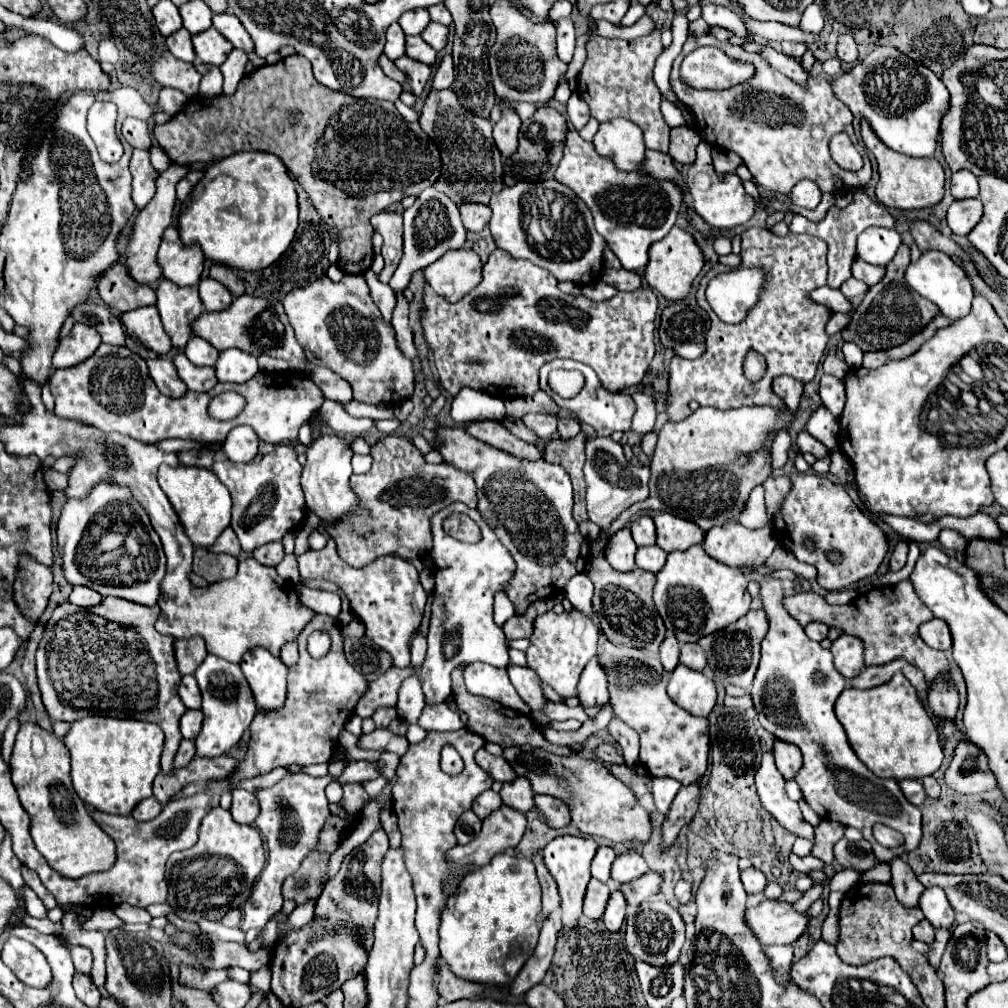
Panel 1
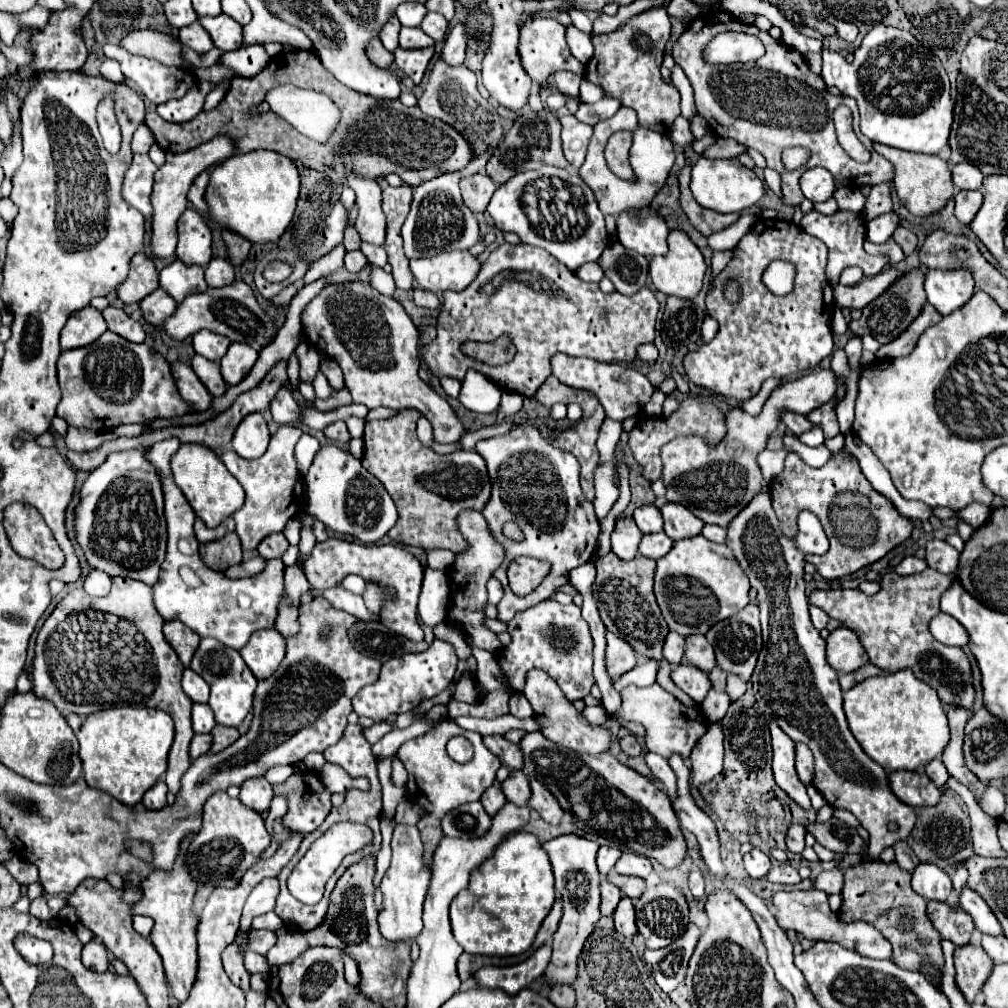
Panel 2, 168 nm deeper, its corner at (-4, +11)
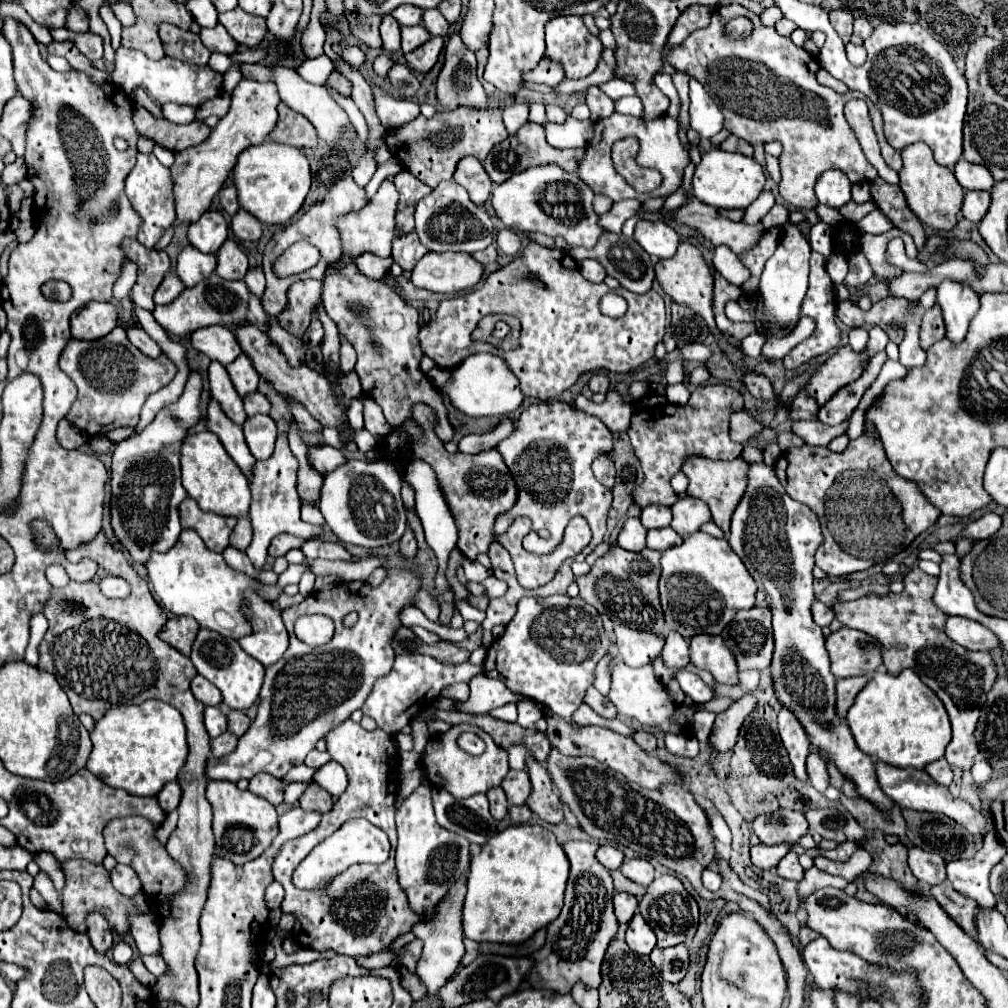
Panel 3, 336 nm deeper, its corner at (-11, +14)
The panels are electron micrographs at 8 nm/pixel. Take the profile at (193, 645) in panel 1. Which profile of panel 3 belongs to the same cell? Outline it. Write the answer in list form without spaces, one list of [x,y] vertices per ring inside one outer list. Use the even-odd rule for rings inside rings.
[[[180,616],[180,618],[170,618],[164,628],[160,630],[160,638],[164,642],[168,642],[170,646],[174,646],[176,650],[180,650],[184,656],[188,656],[192,652],[192,642],[196,640],[200,626],[194,618],[188,616]]]

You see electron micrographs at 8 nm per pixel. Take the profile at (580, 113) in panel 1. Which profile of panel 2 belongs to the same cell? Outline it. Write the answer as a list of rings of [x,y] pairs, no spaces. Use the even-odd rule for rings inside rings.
[[[581,79],[581,91],[579,91],[579,95],[581,95],[581,101],[583,103],[595,103],[595,101],[599,101],[599,99],[603,99],[605,95],[603,95],[605,91],[599,87],[599,85],[595,85],[595,83],[591,83],[589,79]]]

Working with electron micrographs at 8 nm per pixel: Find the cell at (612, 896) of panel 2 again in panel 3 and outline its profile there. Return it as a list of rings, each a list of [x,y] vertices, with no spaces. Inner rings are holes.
[[[618,892],[614,896],[614,914],[616,914],[618,922],[630,922],[630,918],[634,916],[636,910],[638,910],[638,900],[632,894]]]

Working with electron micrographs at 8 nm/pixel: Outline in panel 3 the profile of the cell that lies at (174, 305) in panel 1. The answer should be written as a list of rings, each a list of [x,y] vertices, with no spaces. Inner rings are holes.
[[[186,246],[176,264],[176,276],[184,282],[186,288],[196,286],[204,278],[208,278],[216,268],[216,256],[214,254],[202,254],[194,246]]]

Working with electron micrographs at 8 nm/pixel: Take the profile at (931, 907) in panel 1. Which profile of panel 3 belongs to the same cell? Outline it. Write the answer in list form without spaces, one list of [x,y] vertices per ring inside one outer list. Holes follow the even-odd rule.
[[[910,848],[908,850],[908,864],[912,874],[926,886],[938,886],[946,882],[946,870],[944,870],[944,858],[934,852],[926,852],[920,848]]]

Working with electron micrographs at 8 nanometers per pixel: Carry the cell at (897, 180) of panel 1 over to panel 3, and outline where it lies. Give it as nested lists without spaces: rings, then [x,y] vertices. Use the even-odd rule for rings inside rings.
[[[912,144],[900,150],[904,168],[900,170],[900,188],[908,200],[908,206],[918,216],[918,220],[936,230],[950,230],[958,222],[958,212],[964,200],[964,188],[958,184],[954,172],[948,166],[940,166],[932,150],[926,144]]]

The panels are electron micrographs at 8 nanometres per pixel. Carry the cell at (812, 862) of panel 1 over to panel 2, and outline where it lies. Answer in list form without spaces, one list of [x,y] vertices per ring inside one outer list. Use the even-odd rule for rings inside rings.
[[[789,825],[787,829],[787,849],[793,853],[801,853],[805,847],[805,827],[803,825]]]

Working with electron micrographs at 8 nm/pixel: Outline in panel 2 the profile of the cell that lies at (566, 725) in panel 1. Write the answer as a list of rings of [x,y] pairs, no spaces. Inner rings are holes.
[[[586,706],[582,715],[593,725],[602,725],[607,720],[607,712],[602,706]]]

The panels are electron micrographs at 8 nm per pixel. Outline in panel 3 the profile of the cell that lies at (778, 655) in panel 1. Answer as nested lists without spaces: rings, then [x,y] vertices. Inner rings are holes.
[[[750,464],[748,478],[750,482],[744,498],[732,516],[728,544],[740,556],[758,588],[766,592],[774,630],[774,656],[770,664],[774,694],[782,706],[796,714],[812,746],[828,754],[828,760],[840,774],[856,786],[858,796],[872,802],[878,810],[890,812],[896,804],[880,790],[874,760],[856,746],[846,718],[836,710],[836,676],[830,674],[824,634],[822,628],[814,624],[810,610],[814,602],[814,554],[822,544],[820,520],[808,506],[786,494],[772,466]]]

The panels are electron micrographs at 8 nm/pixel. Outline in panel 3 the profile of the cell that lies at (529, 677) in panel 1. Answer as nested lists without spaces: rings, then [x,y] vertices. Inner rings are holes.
[[[544,708],[544,716],[548,716],[546,722],[548,722],[550,744],[566,756],[592,756],[598,762],[610,766],[612,770],[618,770],[622,776],[626,776],[628,780],[632,780],[632,782],[636,782],[644,788],[658,788],[660,784],[680,780],[678,772],[672,766],[668,766],[668,764],[660,762],[656,756],[644,752],[632,740],[632,736],[622,736],[622,734],[616,734],[608,728],[582,726],[582,724],[576,724],[576,722],[564,722],[564,718],[556,718],[556,714],[552,714],[548,708]]]

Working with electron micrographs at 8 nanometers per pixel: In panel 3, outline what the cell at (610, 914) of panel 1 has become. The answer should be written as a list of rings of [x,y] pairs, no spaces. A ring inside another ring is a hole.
[[[636,912],[632,916],[632,922],[628,924],[626,930],[626,942],[630,946],[630,950],[638,952],[638,954],[650,954],[652,948],[656,946],[656,934],[652,932],[652,928],[644,922],[642,914]]]

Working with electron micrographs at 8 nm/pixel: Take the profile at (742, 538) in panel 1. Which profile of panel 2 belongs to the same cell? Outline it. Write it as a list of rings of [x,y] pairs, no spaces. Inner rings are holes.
[[[705,525],[703,531],[701,531],[701,535],[705,539],[715,541],[715,543],[723,543],[725,541],[725,533],[727,533],[727,529],[721,529],[719,525]]]

